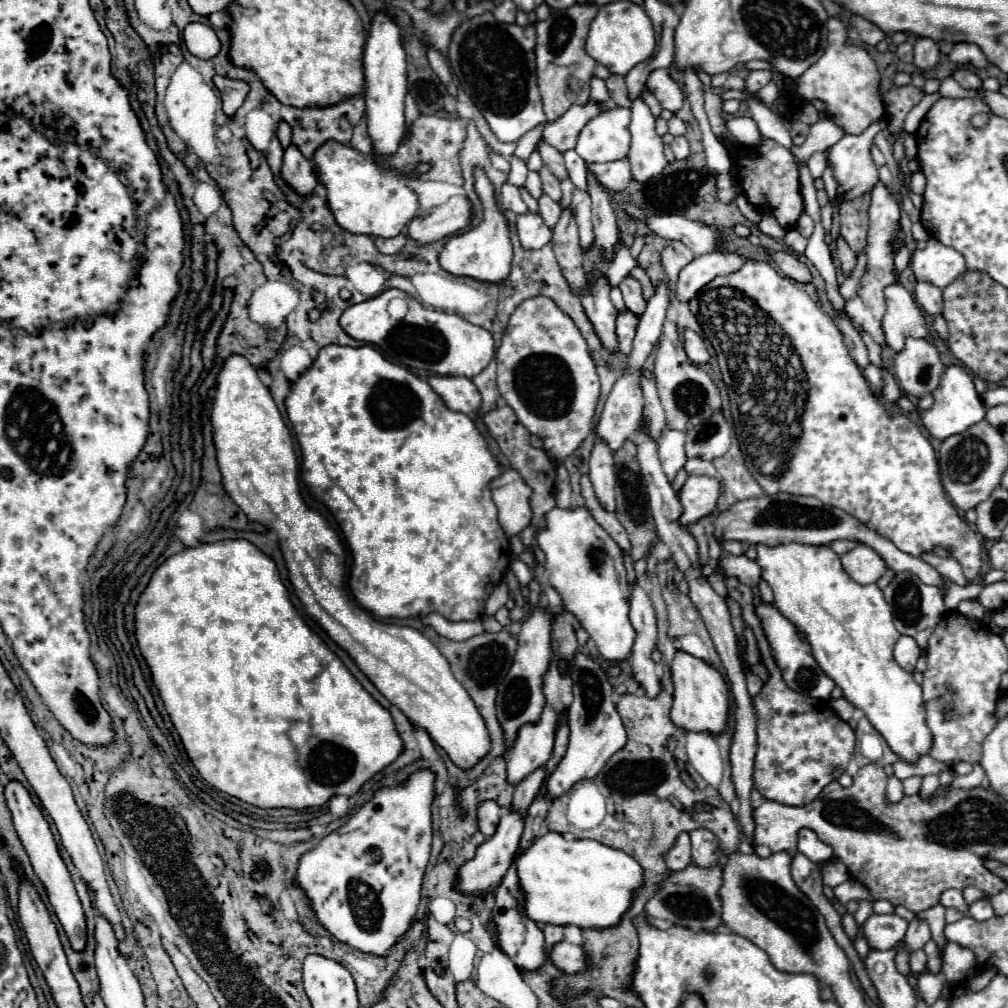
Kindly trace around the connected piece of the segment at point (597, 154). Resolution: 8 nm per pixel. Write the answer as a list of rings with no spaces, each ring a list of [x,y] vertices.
[[[612,107],[596,115],[582,129],[576,153],[586,163],[610,163],[624,159],[630,149],[630,109]]]

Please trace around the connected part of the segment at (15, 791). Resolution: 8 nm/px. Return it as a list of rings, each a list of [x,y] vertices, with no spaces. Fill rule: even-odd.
[[[10,781],[6,785],[4,793],[6,793],[8,809],[10,809],[12,817],[14,817],[14,829],[18,833],[18,837],[20,837],[20,841],[22,841],[28,857],[30,857],[30,863],[34,867],[34,873],[38,875],[38,879],[46,887],[48,901],[52,905],[52,909],[54,909],[54,913],[56,913],[56,917],[58,917],[58,921],[60,921],[60,925],[62,925],[68,941],[70,941],[70,947],[80,953],[86,947],[86,915],[84,915],[82,903],[80,903],[80,899],[76,895],[74,883],[70,879],[70,873],[68,873],[64,861],[62,861],[62,857],[58,853],[58,845],[54,841],[54,835],[50,831],[50,825],[44,819],[42,811],[32,803],[28,791],[18,781]]]

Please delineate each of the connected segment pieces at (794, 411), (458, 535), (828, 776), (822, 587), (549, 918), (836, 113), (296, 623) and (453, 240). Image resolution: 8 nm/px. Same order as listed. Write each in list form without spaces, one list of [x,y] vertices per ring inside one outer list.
[[[744,259],[744,265],[740,267],[740,271],[734,271],[734,273],[730,273],[726,277],[716,277],[708,285],[704,285],[698,291],[698,295],[690,301],[690,311],[698,319],[704,335],[708,337],[708,341],[712,343],[712,347],[716,351],[718,365],[720,365],[720,371],[722,371],[722,379],[726,383],[726,387],[728,387],[734,429],[736,429],[736,437],[740,441],[740,449],[742,449],[744,459],[746,459],[746,467],[750,469],[752,477],[760,483],[760,487],[768,495],[790,493],[790,495],[818,497],[822,503],[828,503],[830,507],[838,507],[838,509],[846,511],[848,515],[858,519],[868,529],[880,533],[882,537],[892,541],[900,551],[904,551],[904,553],[908,553],[912,557],[920,557],[922,553],[930,553],[936,547],[940,547],[940,549],[944,549],[950,557],[954,557],[962,565],[962,573],[964,573],[964,577],[970,583],[978,577],[978,573],[982,569],[982,555],[980,555],[982,553],[982,543],[980,543],[978,535],[970,529],[970,525],[958,515],[956,507],[948,501],[946,491],[944,491],[942,481],[940,481],[936,453],[932,457],[930,441],[922,435],[918,425],[912,423],[906,415],[902,415],[902,413],[888,415],[886,407],[872,393],[866,377],[862,375],[862,369],[856,365],[856,361],[852,359],[848,347],[844,345],[844,337],[842,337],[840,329],[836,327],[836,321],[804,289],[800,289],[788,277],[782,277],[768,261]]]
[[[328,345],[324,347],[312,367],[302,373],[290,387],[290,395],[284,399],[288,419],[294,427],[294,435],[302,449],[302,467],[300,477],[310,493],[320,499],[328,511],[334,515],[346,545],[352,555],[352,571],[350,571],[350,591],[354,599],[368,611],[378,617],[394,617],[406,619],[416,615],[440,613],[452,621],[474,621],[484,615],[484,603],[492,589],[502,581],[508,565],[510,565],[510,543],[504,531],[500,531],[500,523],[496,519],[496,505],[488,495],[488,479],[496,479],[500,475],[500,465],[488,451],[488,445],[472,419],[464,413],[450,411],[444,407],[442,399],[432,391],[432,387],[418,379],[408,369],[386,361],[378,349],[372,345],[362,347],[342,347],[342,345]]]
[[[726,579],[726,587],[730,593],[730,599],[734,599],[742,607],[742,617],[746,625],[754,631],[754,637],[758,641],[758,649],[762,653],[762,661],[770,671],[768,683],[762,687],[762,691],[752,699],[752,705],[756,709],[756,757],[754,757],[754,785],[762,793],[764,799],[782,803],[782,805],[794,805],[802,807],[810,801],[814,801],[820,791],[838,779],[852,759],[854,753],[854,729],[842,721],[828,701],[812,699],[808,695],[792,691],[776,667],[776,661],[772,657],[770,645],[762,633],[760,619],[754,613],[754,593],[748,585],[740,583],[738,579]]]
[[[788,543],[788,545],[780,545],[780,547],[764,547],[764,545],[760,545],[760,547],[756,547],[756,549],[758,549],[758,559],[756,559],[756,561],[758,561],[760,569],[762,569],[762,579],[766,579],[768,585],[772,587],[772,591],[774,591],[774,605],[778,607],[778,611],[780,611],[784,617],[792,619],[792,623],[796,623],[796,627],[800,627],[800,631],[806,635],[806,639],[808,639],[808,643],[810,643],[810,647],[812,647],[814,659],[818,661],[818,665],[822,667],[822,671],[842,689],[842,697],[848,699],[854,707],[858,707],[858,709],[864,711],[864,715],[866,715],[868,721],[874,725],[874,729],[886,739],[888,747],[890,747],[902,761],[916,763],[918,757],[928,755],[928,753],[930,753],[930,747],[932,747],[932,731],[930,731],[928,725],[926,725],[926,711],[924,711],[924,701],[922,701],[922,689],[920,689],[920,685],[912,679],[912,675],[906,673],[906,671],[894,661],[894,657],[892,657],[892,649],[894,649],[894,645],[896,645],[900,633],[894,629],[892,611],[890,611],[888,603],[884,603],[884,597],[882,597],[882,591],[878,589],[878,585],[860,585],[860,583],[856,583],[852,577],[848,577],[848,573],[846,573],[846,571],[842,569],[842,565],[840,565],[840,557],[838,557],[832,549],[828,549],[828,547],[812,547],[812,545]]]
[[[554,831],[536,837],[526,849],[518,849],[514,855],[514,863],[518,871],[520,889],[526,899],[524,911],[536,923],[576,925],[582,929],[612,927],[620,921],[622,913],[632,905],[632,893],[642,887],[642,867],[636,863],[636,859],[632,859],[624,851],[606,847],[590,839],[566,841],[560,833]]]
[[[834,17],[828,21],[828,43],[828,51],[820,57],[820,61],[796,81],[796,93],[804,101],[822,101],[826,105],[826,115],[838,127],[842,127],[844,133],[860,135],[870,123],[882,119],[884,115],[884,105],[878,91],[880,73],[864,49],[846,45],[846,29]]]
[[[228,539],[218,543],[202,543],[198,547],[186,547],[180,553],[168,557],[150,577],[134,609],[136,641],[146,659],[152,681],[160,691],[164,707],[182,739],[182,745],[192,759],[200,775],[216,789],[238,797],[250,805],[272,809],[272,807],[320,807],[334,795],[354,795],[372,775],[382,771],[400,755],[400,737],[392,727],[392,715],[374,701],[374,697],[356,681],[356,677],[344,667],[344,663],[332,653],[326,643],[304,623],[290,603],[288,591],[280,581],[276,563],[264,555],[256,545],[246,539]]]
[[[480,167],[474,169],[474,191],[480,197],[482,207],[484,207],[482,223],[478,227],[472,227],[466,233],[460,233],[460,235],[454,235],[448,239],[442,253],[440,253],[440,265],[442,265],[442,269],[450,271],[452,275],[468,275],[478,281],[500,283],[510,273],[512,243],[510,243],[506,219],[504,219],[500,207],[496,203],[496,197],[494,197],[494,185],[488,181],[486,173]]]

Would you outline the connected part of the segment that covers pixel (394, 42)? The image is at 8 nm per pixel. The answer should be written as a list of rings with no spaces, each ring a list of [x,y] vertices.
[[[376,13],[366,51],[364,51],[364,101],[366,101],[366,123],[368,135],[376,155],[394,155],[404,137],[404,97],[408,91],[406,83],[406,53],[400,45],[398,25],[384,13]]]

